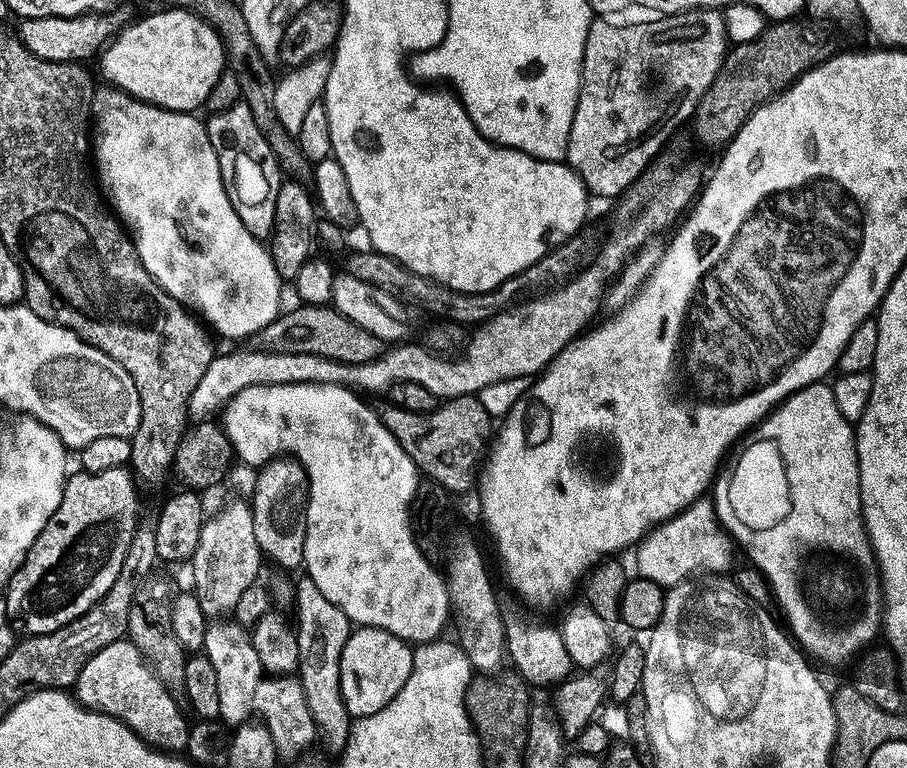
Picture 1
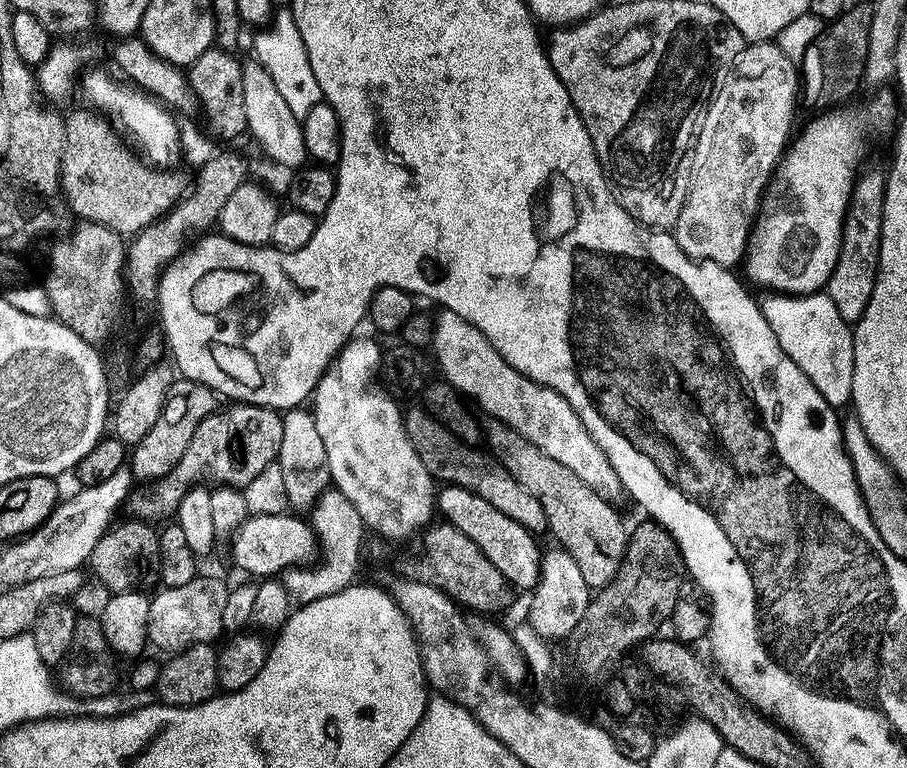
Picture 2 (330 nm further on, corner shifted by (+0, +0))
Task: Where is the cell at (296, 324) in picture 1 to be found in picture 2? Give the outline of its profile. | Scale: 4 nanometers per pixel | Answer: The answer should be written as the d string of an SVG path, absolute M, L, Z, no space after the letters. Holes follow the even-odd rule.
M183 378L177 379L176 385L172 387L172 392L168 396L166 406L162 410L162 418L158 418L154 430L150 430L150 434L146 434L146 438L142 438L142 442L135 445L131 453L130 467L133 477L140 482L155 482L163 476L169 476L178 466L178 462L182 462L186 450L190 450L190 442L194 434L198 434L198 426L202 426L202 422L206 422L206 418L210 418L218 410L216 403L218 403L216 393L211 392L205 384L195 384L193 380Z

